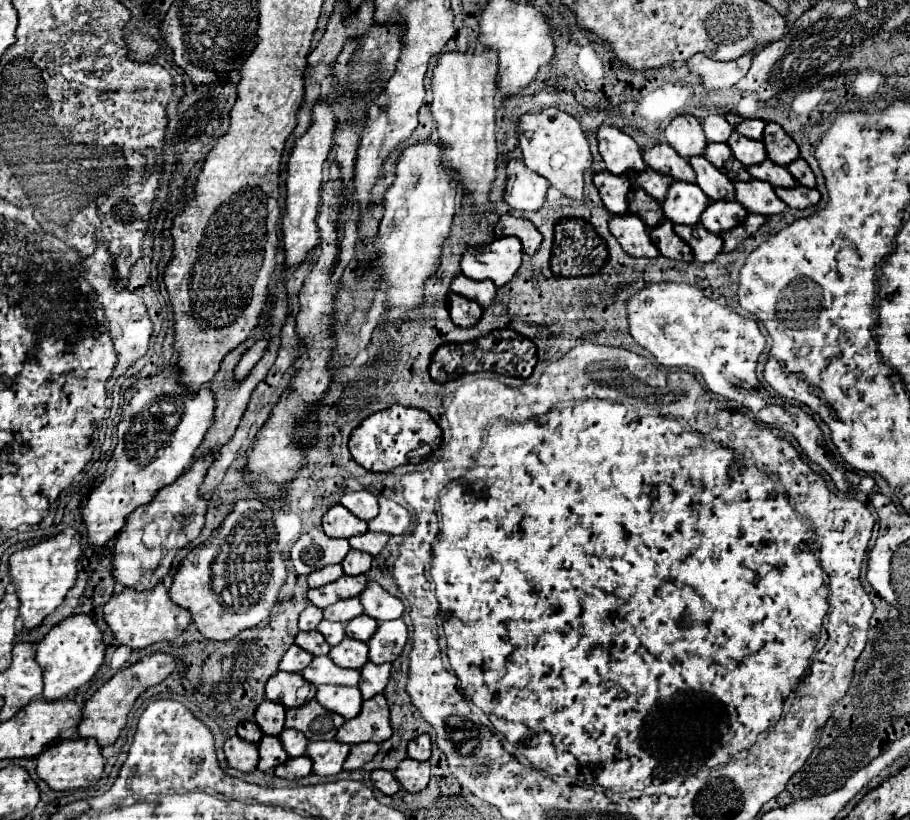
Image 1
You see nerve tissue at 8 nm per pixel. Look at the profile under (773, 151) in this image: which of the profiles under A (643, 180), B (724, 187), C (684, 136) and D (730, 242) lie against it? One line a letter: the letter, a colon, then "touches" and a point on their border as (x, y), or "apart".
A: apart
B: apart
C: apart
D: apart

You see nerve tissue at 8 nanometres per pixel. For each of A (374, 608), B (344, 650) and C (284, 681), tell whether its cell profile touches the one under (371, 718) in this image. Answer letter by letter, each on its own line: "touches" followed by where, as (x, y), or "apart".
A: apart
B: apart
C: apart

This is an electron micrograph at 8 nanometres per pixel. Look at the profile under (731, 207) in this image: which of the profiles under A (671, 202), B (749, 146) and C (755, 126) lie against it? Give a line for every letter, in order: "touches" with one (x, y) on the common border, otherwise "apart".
A: touches (703, 211)
B: apart
C: apart

